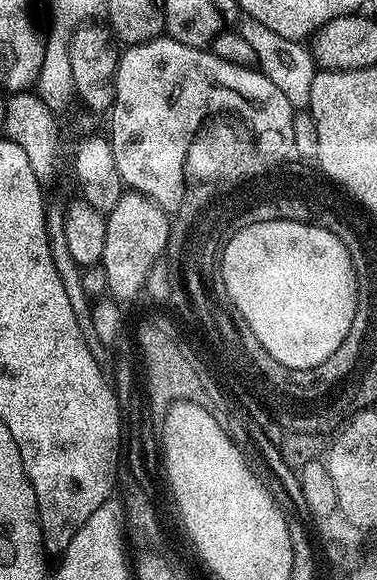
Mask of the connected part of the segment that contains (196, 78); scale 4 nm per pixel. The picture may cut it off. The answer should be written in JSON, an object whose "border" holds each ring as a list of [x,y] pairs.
{"border":[[[169,36],[153,38],[151,42],[139,46],[126,46],[118,59],[114,100],[108,110],[108,141],[123,187],[146,195],[162,210],[166,206],[178,206],[178,194],[182,194],[182,154],[186,154],[186,142],[190,142],[190,134],[194,134],[198,118],[202,118],[206,110],[218,110],[218,106],[234,106],[234,110],[242,110],[242,114],[254,122],[254,130],[258,130],[258,138],[262,138],[262,150],[266,150],[266,154],[282,154],[287,159],[294,154],[292,120],[296,111],[261,70],[228,64],[228,60],[220,60],[209,49],[180,44]]]}

